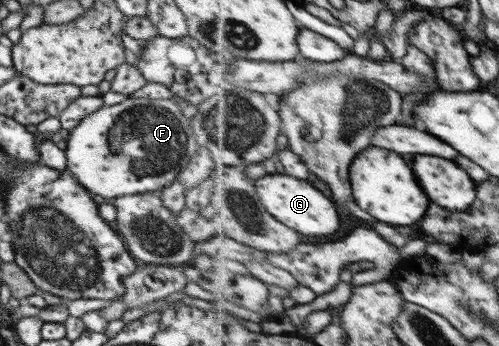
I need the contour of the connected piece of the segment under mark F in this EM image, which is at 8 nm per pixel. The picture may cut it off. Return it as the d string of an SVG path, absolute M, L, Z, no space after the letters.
M130 96L123 102L113 106L103 106L99 110L87 115L81 122L70 131L65 148L66 171L70 173L74 179L79 180L81 187L87 188L91 192L91 196L99 195L105 201L117 199L121 196L145 195L146 193L159 193L166 186L171 185L178 179L179 174L185 170L186 165L190 162L190 158L196 153L198 144L191 128L190 118L181 113L181 109L172 99L167 100L151 100L151 98L131 98Z

